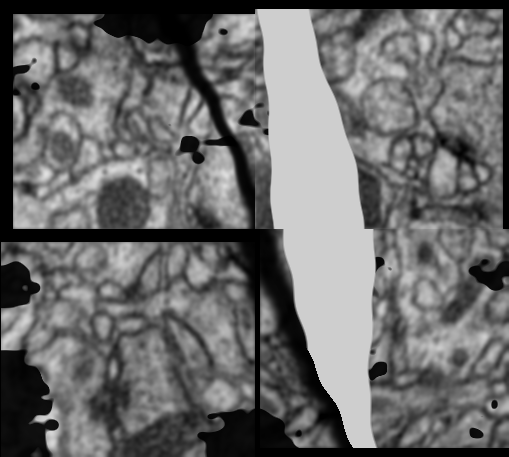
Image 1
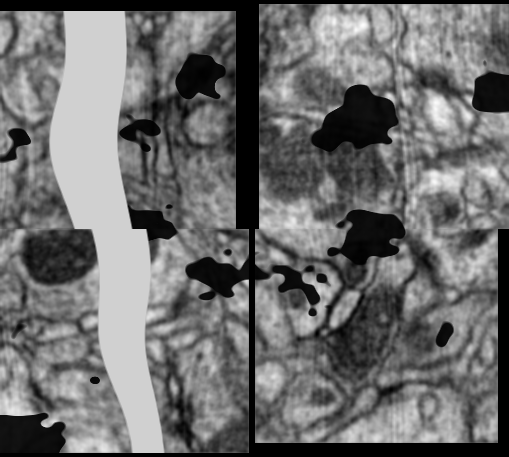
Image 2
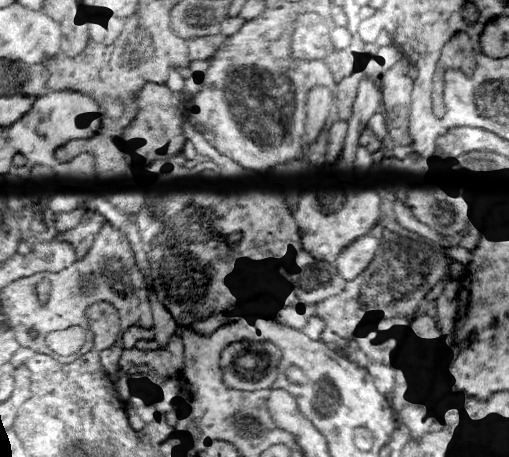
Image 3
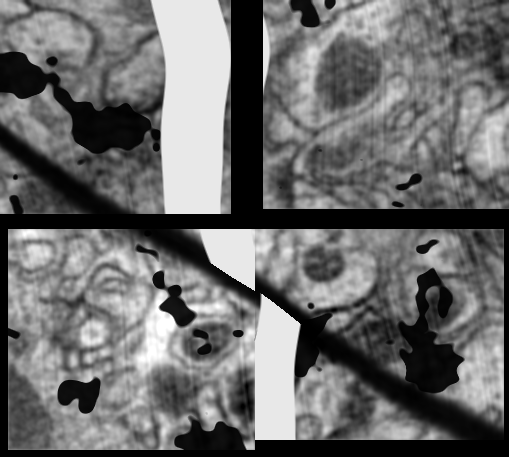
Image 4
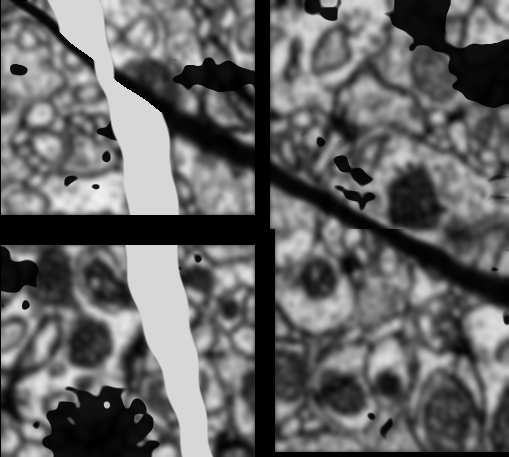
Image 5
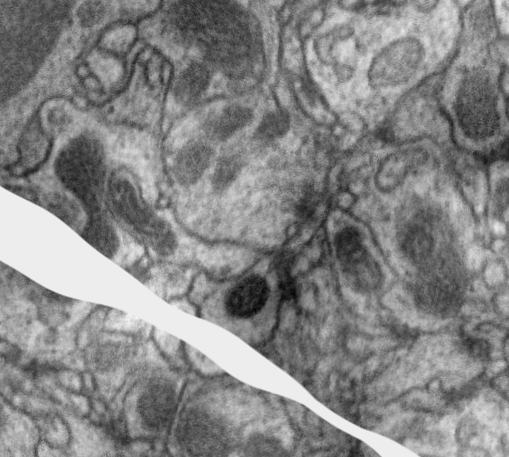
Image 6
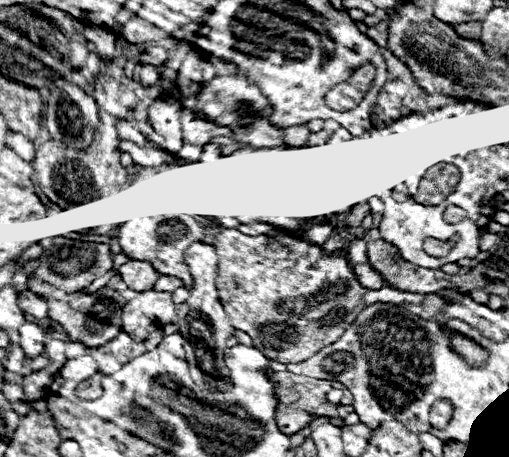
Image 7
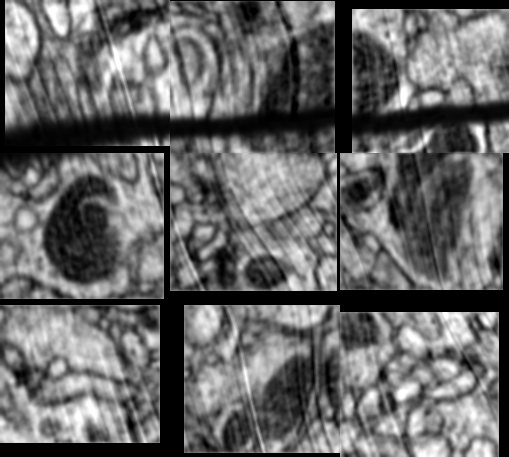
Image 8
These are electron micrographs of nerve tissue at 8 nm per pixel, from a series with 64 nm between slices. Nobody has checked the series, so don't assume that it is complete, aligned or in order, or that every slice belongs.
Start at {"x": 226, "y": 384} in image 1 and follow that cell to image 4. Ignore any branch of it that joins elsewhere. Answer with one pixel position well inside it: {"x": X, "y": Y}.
{"x": 438, "y": 250}

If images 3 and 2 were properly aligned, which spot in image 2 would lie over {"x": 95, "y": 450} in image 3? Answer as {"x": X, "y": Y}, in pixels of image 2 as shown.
{"x": 490, "y": 51}

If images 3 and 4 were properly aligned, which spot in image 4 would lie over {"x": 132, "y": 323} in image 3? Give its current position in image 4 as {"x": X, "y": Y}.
{"x": 108, "y": 261}

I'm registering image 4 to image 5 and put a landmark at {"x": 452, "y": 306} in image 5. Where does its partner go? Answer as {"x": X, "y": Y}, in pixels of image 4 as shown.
{"x": 449, "y": 167}

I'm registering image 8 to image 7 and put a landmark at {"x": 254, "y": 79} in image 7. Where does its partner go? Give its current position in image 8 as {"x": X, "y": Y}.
{"x": 129, "y": 248}

